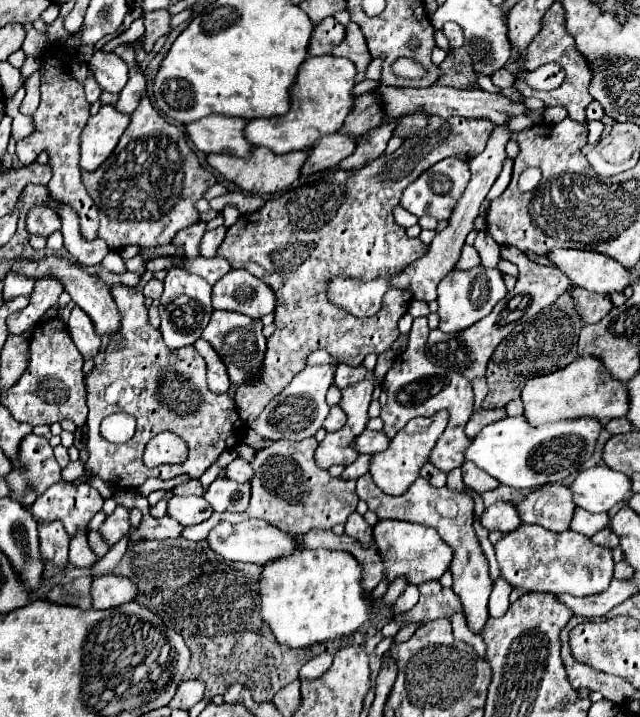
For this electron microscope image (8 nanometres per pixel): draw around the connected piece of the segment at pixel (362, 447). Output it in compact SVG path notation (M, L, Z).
M366 429L356 441L358 453L368 453L368 455L376 455L380 451L386 451L388 445L390 445L390 439L386 437L384 431L370 431L370 429Z

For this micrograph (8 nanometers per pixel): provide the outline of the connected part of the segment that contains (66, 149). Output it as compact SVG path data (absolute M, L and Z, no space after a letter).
M58 53L46 63L46 71L42 73L42 85L40 85L40 105L38 105L36 113L32 115L34 125L36 125L36 135L18 141L16 153L18 153L20 163L24 166L33 163L42 151L46 150L50 153L50 165L54 171L52 179L48 183L50 197L54 201L58 201L60 205L70 205L76 211L76 215L80 219L82 237L92 241L98 237L98 209L82 185L80 167L78 167L80 135L90 117L90 103L84 97L82 85L78 85L72 79L70 71L66 71L66 67L64 67L66 61L68 61L68 57Z

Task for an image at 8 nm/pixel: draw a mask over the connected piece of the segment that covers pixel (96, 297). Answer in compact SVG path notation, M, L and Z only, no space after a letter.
M48 255L44 259L38 259L38 261L24 261L24 259L12 259L10 261L10 269L12 273L18 273L22 277L30 277L30 279L42 279L42 277L54 277L58 279L66 293L70 293L72 301L90 315L94 327L96 327L96 333L98 335L112 335L114 331L118 331L118 325L120 325L120 315L118 315L118 309L116 309L116 303L110 295L110 289L98 279L98 275L94 273L88 273L84 267L80 267L78 263L72 263L60 255Z

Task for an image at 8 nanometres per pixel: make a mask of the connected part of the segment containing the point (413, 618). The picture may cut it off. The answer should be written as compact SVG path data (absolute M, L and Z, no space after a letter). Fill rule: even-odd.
M424 581L418 585L420 601L406 613L394 617L400 627L406 625L426 625L434 619L450 619L454 613L464 613L460 597L452 589L444 589L440 581Z

